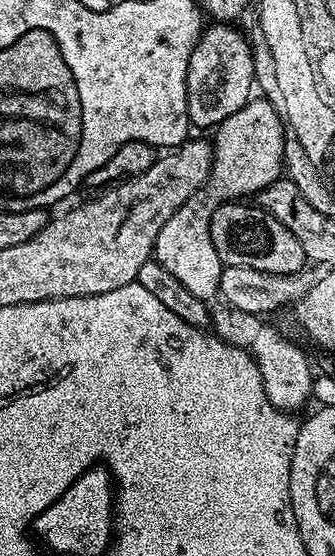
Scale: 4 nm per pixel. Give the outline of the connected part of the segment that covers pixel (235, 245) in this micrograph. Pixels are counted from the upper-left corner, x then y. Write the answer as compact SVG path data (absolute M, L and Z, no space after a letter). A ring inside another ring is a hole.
M232 202L219 206L211 218L210 230L215 251L226 268L241 266L267 274L295 275L306 267L303 246L299 246L295 234L291 234L291 230L287 230L279 218L252 203Z

